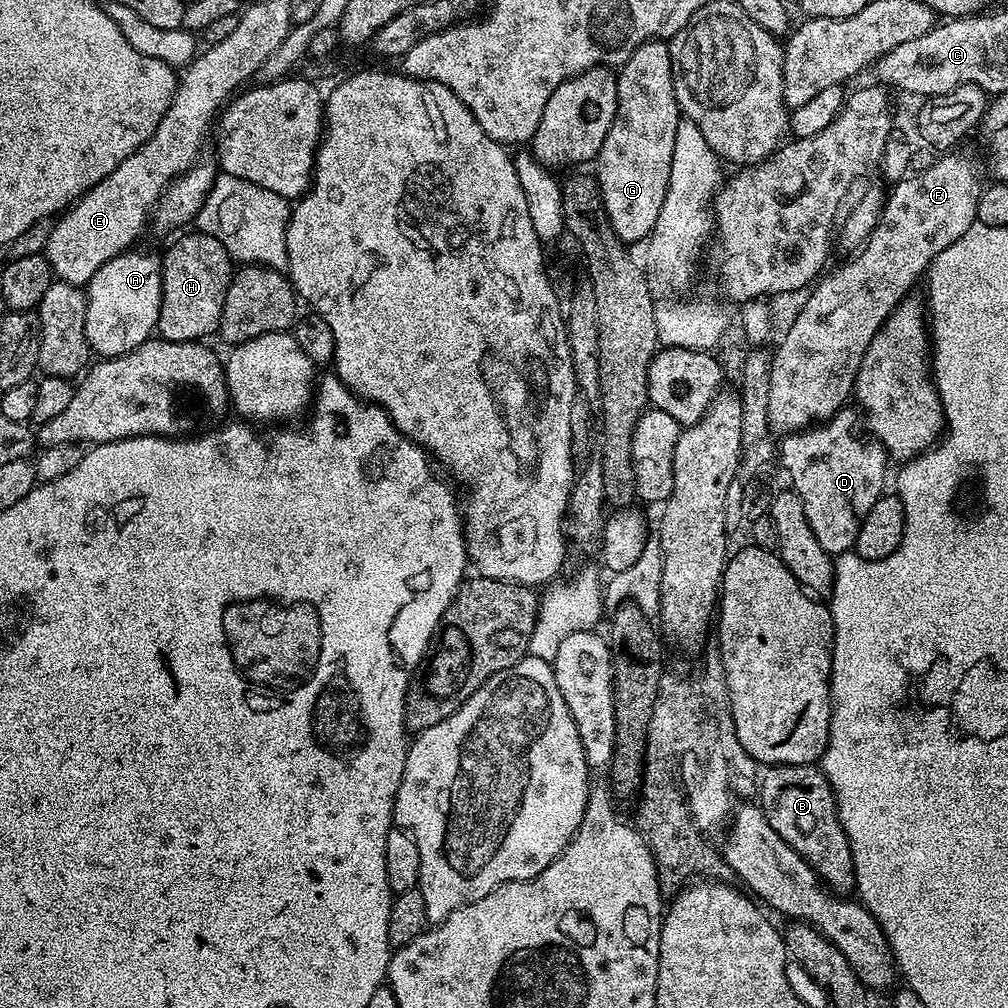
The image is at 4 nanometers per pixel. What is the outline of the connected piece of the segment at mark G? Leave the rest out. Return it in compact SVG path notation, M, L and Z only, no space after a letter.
M663 39L648 40L626 63L619 65L616 72L618 86L618 106L614 114L614 122L606 134L606 142L602 142L602 150L594 161L594 175L600 183L600 203L605 216L612 223L619 240L632 246L635 240L647 241L658 222L658 214L662 214L662 202L666 198L666 190L670 182L670 166L674 154L674 138L678 134L678 122L682 113L672 81L672 63L670 50Z

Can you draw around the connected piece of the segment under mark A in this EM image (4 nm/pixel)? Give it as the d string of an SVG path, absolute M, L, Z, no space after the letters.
M129 250L121 256L110 258L94 278L90 278L86 285L86 342L97 357L111 358L125 356L130 350L145 344L153 339L160 322L160 303L162 302L162 270L164 269L161 257L152 252L136 252Z

